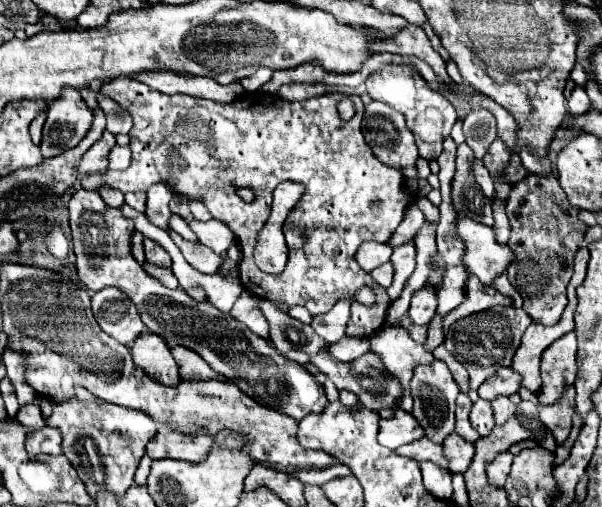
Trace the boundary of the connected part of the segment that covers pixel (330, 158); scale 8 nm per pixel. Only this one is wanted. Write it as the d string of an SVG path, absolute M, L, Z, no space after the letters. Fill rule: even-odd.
M114 80L112 84L104 84L100 92L128 108L134 118L134 128L130 130L134 142L132 164L122 172L108 170L100 176L84 176L80 180L84 190L100 192L102 188L112 188L126 194L148 190L152 184L164 182L176 194L200 200L214 220L228 224L242 250L238 270L242 286L248 292L270 302L304 306L312 316L330 312L340 298L350 298L352 308L346 336L368 338L384 326L390 306L386 288L376 284L368 272L360 270L354 254L364 240L388 242L404 218L408 194L404 192L404 174L382 164L360 132L364 112L360 96L350 96L356 104L356 116L344 122L336 110L342 98L340 94L288 102L276 94L252 92L232 102L232 108L220 108L220 112L208 116L208 110L172 110L170 96L150 90L138 80ZM188 128L206 128L212 140L188 140L186 132L178 132ZM284 180L302 182L306 192L284 224L290 250L286 270L282 274L264 274L256 268L252 258L254 242L268 220L272 190ZM240 186L254 190L256 200L252 204L240 200L236 194ZM372 202L378 202L378 208L372 208ZM300 234L306 234L306 240L302 240ZM362 286L374 290L374 306L364 306L354 300L356 290Z

